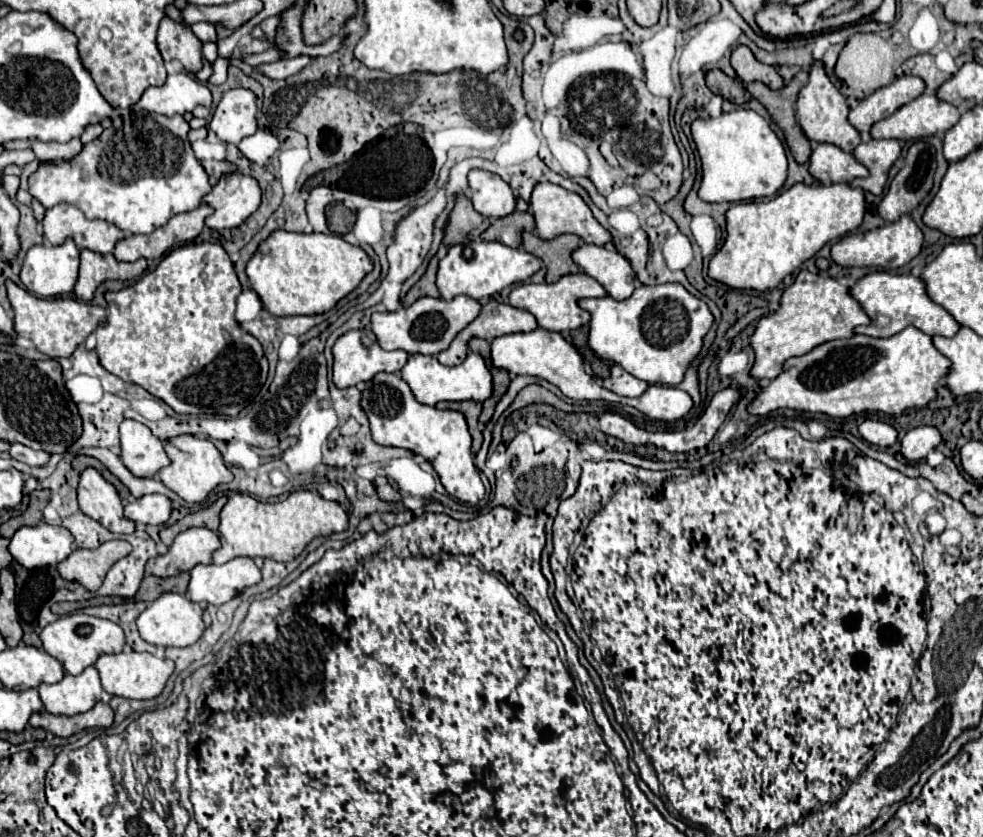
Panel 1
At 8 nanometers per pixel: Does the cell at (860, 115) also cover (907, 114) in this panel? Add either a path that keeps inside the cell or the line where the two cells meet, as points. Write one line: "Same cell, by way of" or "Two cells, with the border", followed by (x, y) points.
Two cells, with the border (868, 136), (874, 123), (890, 117), (902, 105), (910, 103), (910, 101), (920, 97), (926, 91)

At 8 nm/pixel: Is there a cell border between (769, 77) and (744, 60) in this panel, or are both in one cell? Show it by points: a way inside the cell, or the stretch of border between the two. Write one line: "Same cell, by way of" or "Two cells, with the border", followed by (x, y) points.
Same cell, by way of (757, 71)

